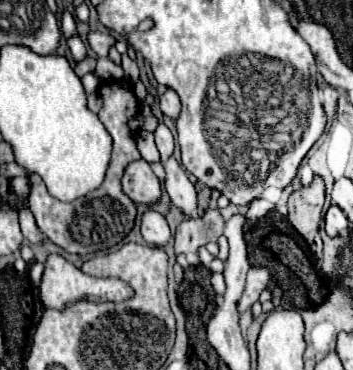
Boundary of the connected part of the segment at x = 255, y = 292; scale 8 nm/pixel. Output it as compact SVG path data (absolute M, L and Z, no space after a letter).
M250 268L248 272L248 278L246 278L246 290L240 298L240 304L238 304L238 310L244 312L246 308L250 308L258 298L260 298L260 292L264 288L268 288L272 280L272 274L268 268Z

